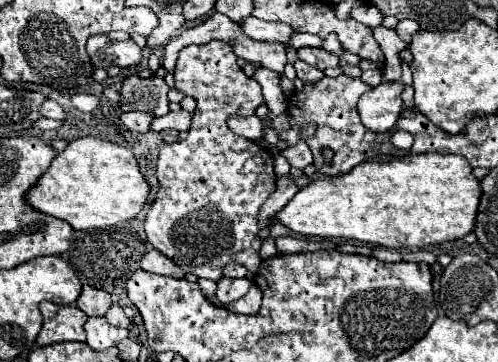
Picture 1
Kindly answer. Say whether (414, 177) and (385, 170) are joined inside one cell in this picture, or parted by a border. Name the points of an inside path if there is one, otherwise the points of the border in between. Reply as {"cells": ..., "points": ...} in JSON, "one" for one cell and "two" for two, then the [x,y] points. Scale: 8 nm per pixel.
{"cells":"one","points":[[399,174]]}

